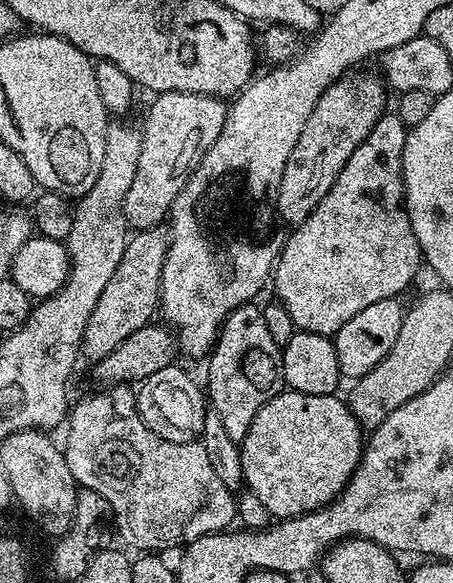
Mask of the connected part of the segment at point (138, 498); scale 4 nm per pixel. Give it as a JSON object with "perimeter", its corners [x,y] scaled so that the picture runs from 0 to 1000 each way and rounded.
{"perimeter":[[[252,659],[232,664],[230,672],[221,672],[214,679],[194,679],[188,686],[177,686],[157,695],[155,705],[146,715],[146,736],[150,734],[150,750],[143,751],[141,762],[137,755],[137,774],[146,799],[155,803],[155,813],[168,823],[170,832],[179,839],[194,839],[208,847],[221,849],[234,861],[238,871],[247,877],[252,887],[252,906],[265,919],[285,933],[280,938],[309,940],[318,950],[353,950],[360,940],[404,942],[419,930],[428,930],[448,919],[470,919],[475,913],[490,913],[514,904],[517,894],[523,890],[521,859],[514,846],[481,823],[481,816],[472,813],[472,804],[464,799],[464,787],[457,786],[455,772],[442,758],[422,762],[386,762],[384,758],[366,758],[358,751],[349,751],[344,743],[320,734],[318,726],[309,722],[309,712],[300,708],[300,672],[289,667],[283,659]]]}

